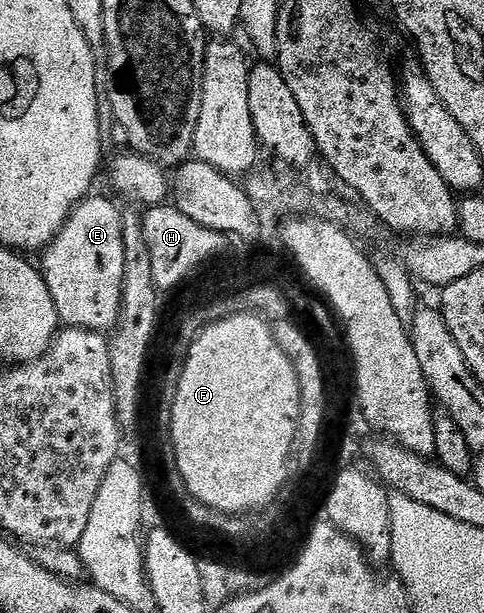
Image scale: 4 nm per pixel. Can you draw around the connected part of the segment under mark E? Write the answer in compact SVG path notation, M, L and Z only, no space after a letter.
M88 196L72 210L61 232L50 246L42 251L41 273L53 296L53 304L59 313L59 321L64 327L76 326L82 330L107 332L118 323L119 309L123 299L125 280L125 240L123 239L123 210L115 207L107 198Z

